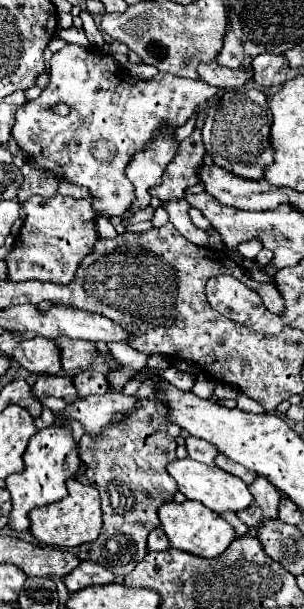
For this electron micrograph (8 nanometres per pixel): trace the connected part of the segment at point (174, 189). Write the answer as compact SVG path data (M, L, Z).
M195 128L193 134L179 144L175 158L167 164L163 172L163 182L151 190L161 202L183 198L185 188L199 182L199 166L203 166L205 148L201 142L201 130Z

